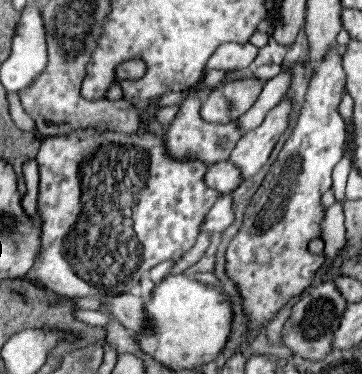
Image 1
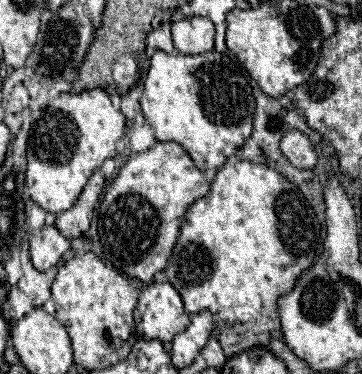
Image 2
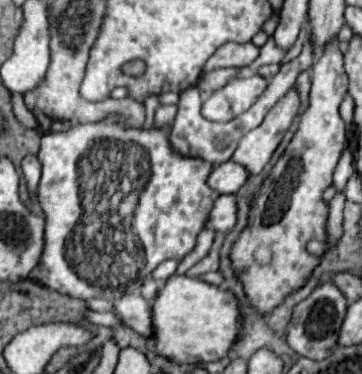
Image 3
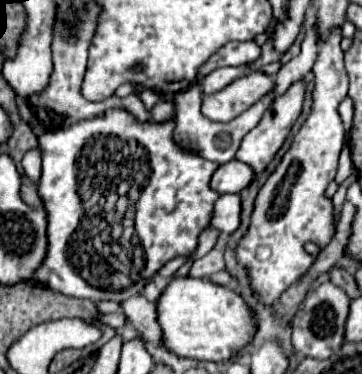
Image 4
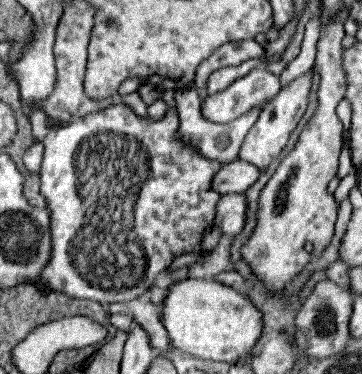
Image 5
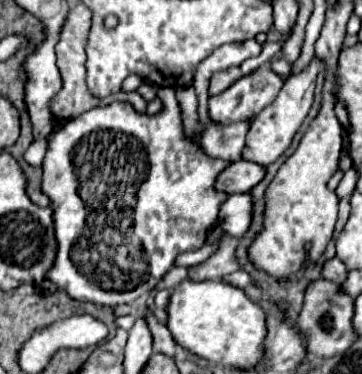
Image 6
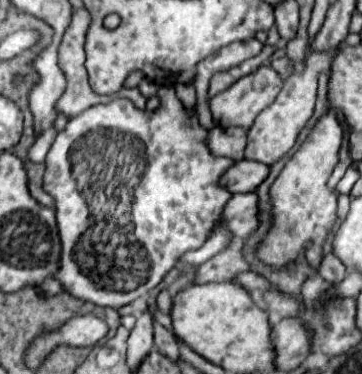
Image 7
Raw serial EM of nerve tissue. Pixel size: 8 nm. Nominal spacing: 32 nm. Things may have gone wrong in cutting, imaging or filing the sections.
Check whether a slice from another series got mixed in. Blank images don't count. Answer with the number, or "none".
2

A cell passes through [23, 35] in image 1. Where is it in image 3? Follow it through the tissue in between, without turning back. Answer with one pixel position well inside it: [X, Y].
[27, 68]

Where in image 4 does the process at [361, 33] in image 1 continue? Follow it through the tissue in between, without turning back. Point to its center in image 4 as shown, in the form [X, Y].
[355, 14]

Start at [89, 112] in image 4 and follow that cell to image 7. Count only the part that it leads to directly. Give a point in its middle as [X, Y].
[77, 97]

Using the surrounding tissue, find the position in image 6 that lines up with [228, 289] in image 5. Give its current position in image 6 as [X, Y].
[228, 289]

